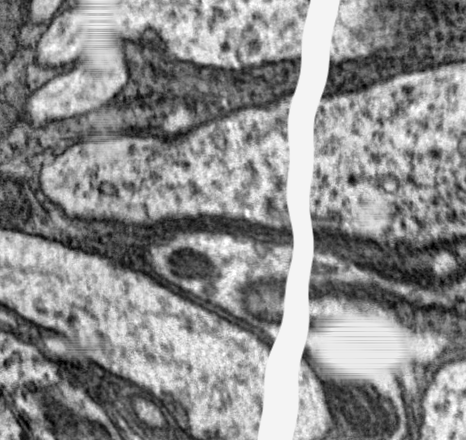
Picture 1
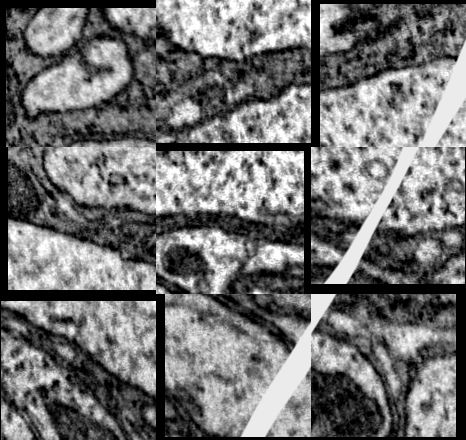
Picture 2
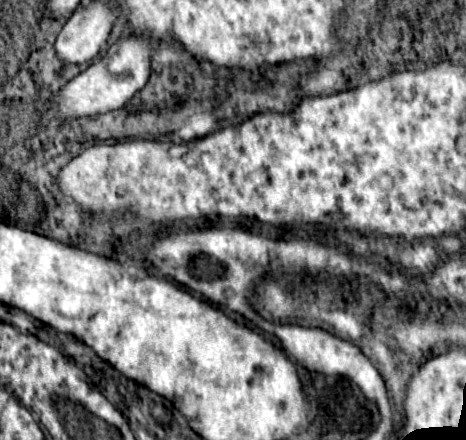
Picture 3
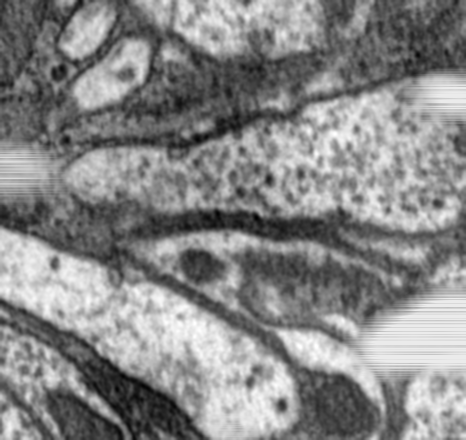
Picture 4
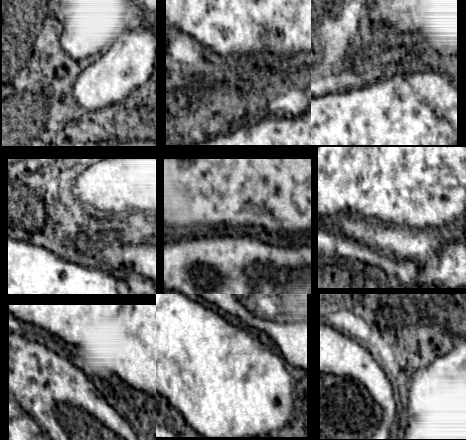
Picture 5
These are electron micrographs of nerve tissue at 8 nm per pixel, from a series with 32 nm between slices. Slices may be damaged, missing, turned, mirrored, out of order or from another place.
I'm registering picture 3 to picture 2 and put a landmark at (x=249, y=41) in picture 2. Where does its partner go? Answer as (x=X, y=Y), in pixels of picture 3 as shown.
(x=263, y=53)

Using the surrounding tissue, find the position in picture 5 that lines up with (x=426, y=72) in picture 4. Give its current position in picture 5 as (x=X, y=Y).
(x=417, y=70)

